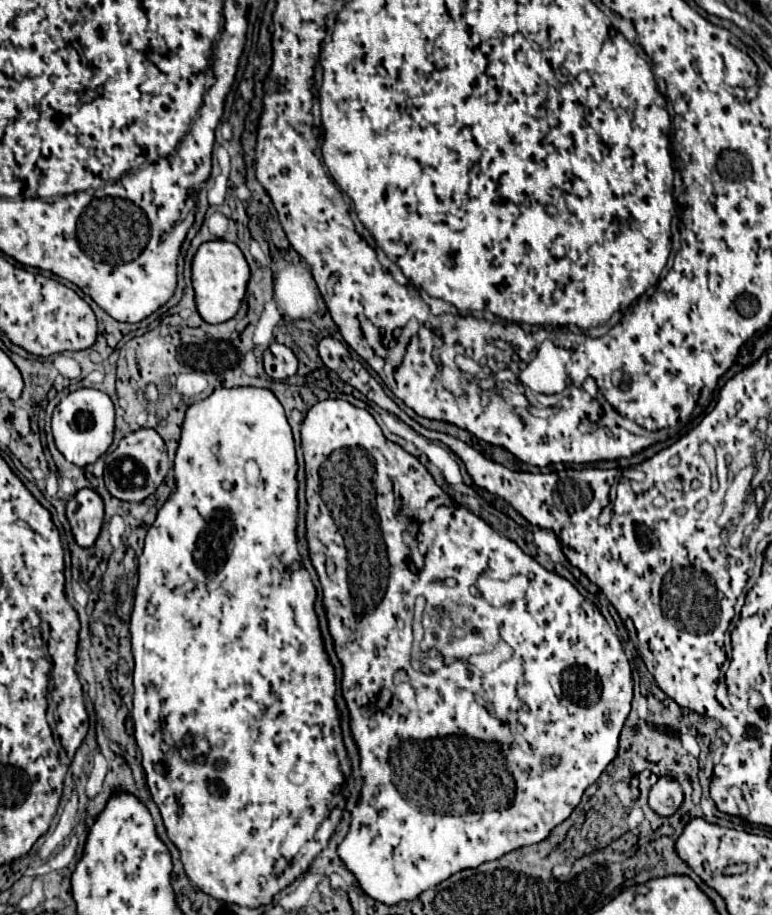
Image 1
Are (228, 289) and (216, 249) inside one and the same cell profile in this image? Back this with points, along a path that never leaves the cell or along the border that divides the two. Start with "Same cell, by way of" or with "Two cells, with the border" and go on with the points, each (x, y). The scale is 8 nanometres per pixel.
Same cell, by way of (218, 270)

